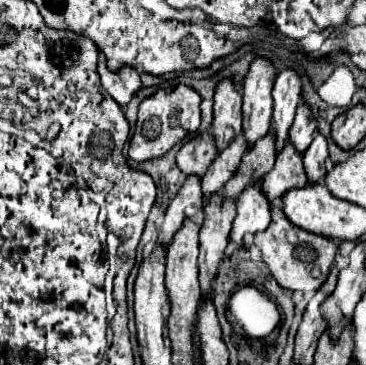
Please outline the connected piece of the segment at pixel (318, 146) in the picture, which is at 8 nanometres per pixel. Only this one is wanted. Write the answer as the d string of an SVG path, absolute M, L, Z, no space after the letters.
M317 134L313 144L309 146L309 150L303 154L303 166L305 166L309 184L319 182L327 174L325 162L327 162L327 138Z

